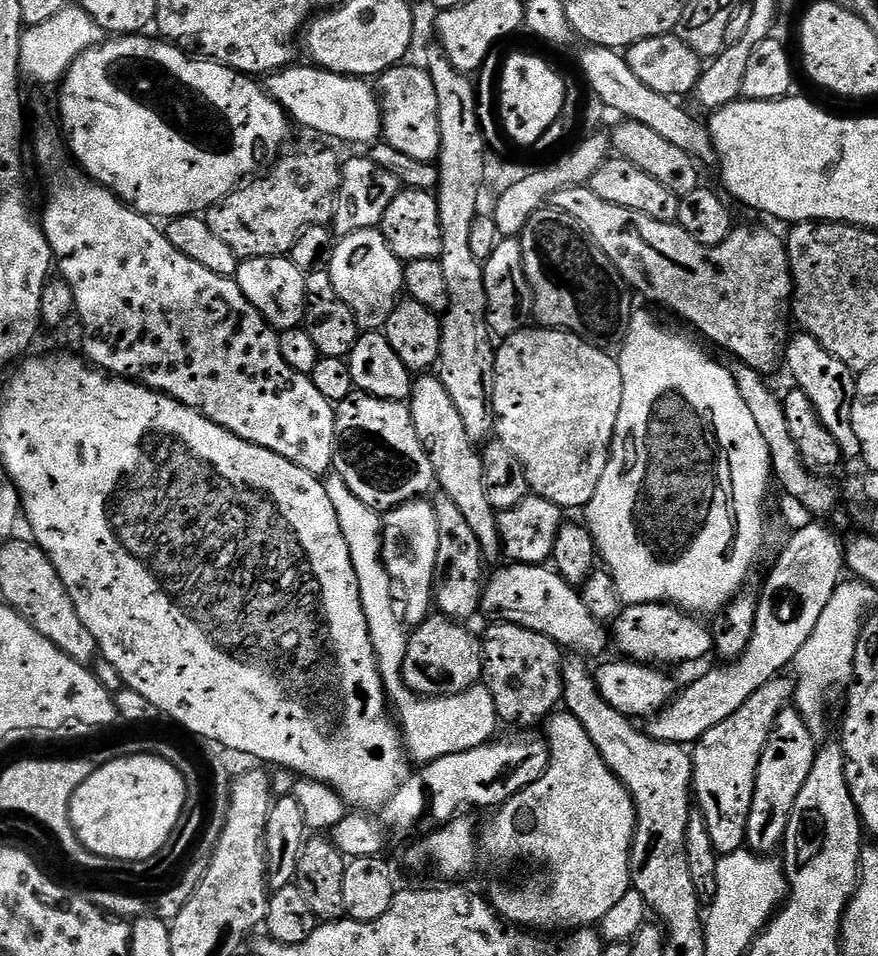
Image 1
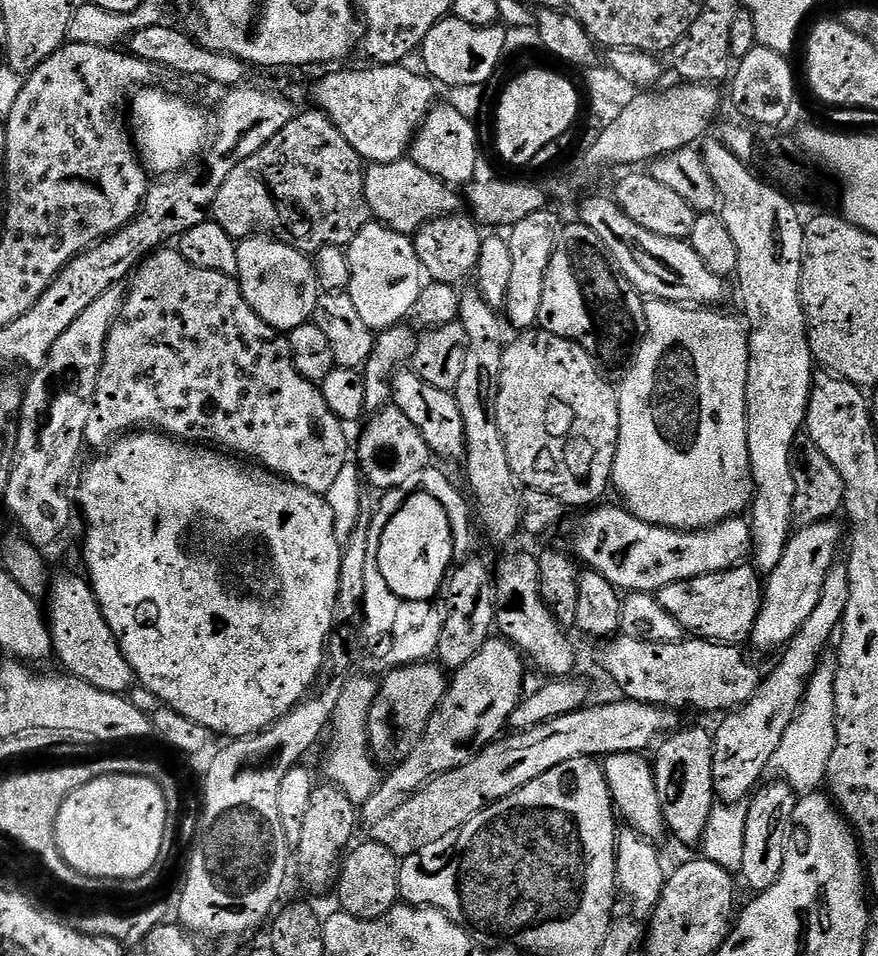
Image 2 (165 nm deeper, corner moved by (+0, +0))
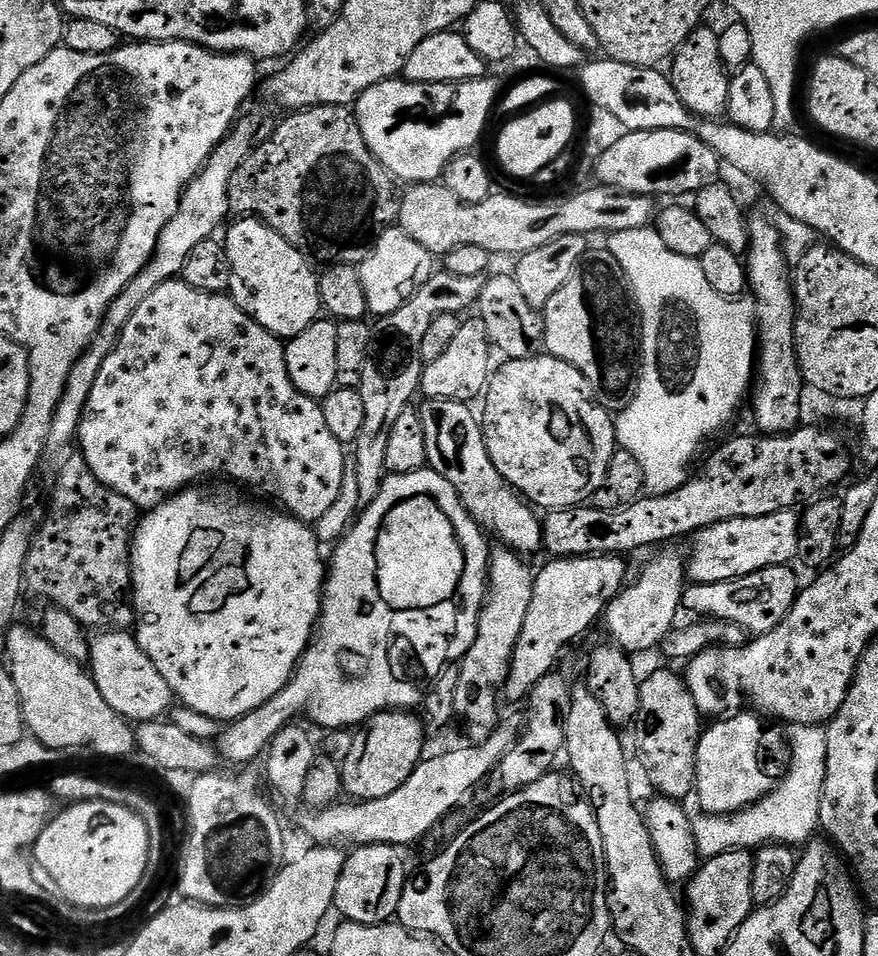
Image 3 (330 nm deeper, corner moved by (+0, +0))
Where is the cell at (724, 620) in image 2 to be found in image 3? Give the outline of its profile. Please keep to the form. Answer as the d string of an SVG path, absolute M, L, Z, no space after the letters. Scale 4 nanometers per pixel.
M779 564L726 582L714 582L713 584L689 583L684 589L683 607L687 611L689 608L690 611L697 612L697 617L711 618L725 624L737 624L739 628L744 629L745 633L751 634L753 637L761 636L770 630L774 630L774 626L778 626L782 622L782 618L786 618L786 614L794 606L796 597L800 595L801 581L796 581L796 576L790 569L791 567Z

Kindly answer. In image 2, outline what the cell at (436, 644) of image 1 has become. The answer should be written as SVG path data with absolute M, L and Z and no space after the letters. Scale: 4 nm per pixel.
M436 662L404 664L391 669L385 676L388 677L384 681L379 681L376 697L368 711L368 751L377 765L395 766L408 757L422 738L434 710L442 702L449 677Z

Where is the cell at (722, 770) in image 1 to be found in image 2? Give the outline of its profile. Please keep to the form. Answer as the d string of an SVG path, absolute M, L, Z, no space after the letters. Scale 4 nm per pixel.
M835 562L830 566L826 574L826 582L822 586L822 595L818 598L818 606L814 606L814 614L806 618L806 622L797 630L796 636L783 649L780 661L776 664L776 669L772 673L765 675L761 679L760 685L756 687L756 693L739 708L727 713L724 720L717 726L716 732L712 736L712 789L716 792L716 800L726 804L741 803L757 787L760 775L766 772L769 767L769 760L774 754L776 747L782 742L782 736L786 728L790 726L796 711L799 710L803 702L806 682L811 681L818 671L821 663L820 655L824 652L824 647L828 643L833 643L840 627L840 619L844 616L846 608L846 598L850 596L850 574L848 565L844 562Z

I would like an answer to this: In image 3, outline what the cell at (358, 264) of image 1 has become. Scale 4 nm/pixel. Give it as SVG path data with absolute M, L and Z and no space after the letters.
M403 227L385 228L376 248L364 259L363 264L359 265L371 315L383 318L394 314L394 310L405 304L432 276L434 271L432 263L434 263L432 253L427 252L412 235L404 231Z

